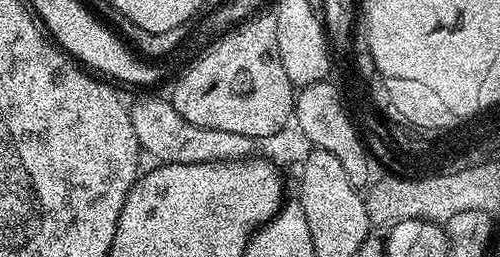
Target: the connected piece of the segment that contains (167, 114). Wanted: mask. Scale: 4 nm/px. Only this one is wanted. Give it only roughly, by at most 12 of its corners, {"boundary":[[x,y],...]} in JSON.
{"boundary":[[171,99],[130,104],[141,153],[166,164],[246,160],[257,141],[194,126]]}

